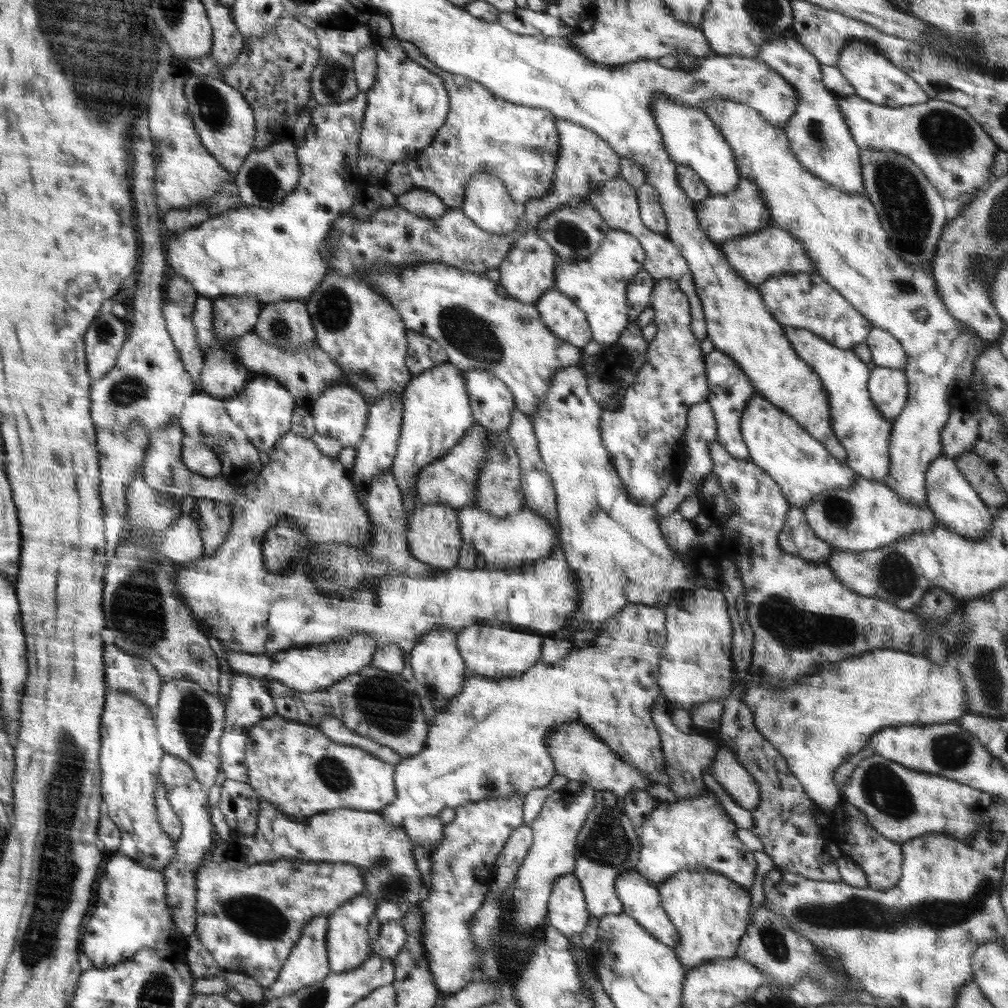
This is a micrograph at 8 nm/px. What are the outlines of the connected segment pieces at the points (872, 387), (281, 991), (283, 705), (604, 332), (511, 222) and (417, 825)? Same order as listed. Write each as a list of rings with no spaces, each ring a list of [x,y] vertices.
[[[875,367],[870,371],[867,388],[873,403],[888,422],[893,422],[906,406],[908,382],[905,371]]]
[[[321,916],[310,920],[306,924],[306,936],[302,936],[302,940],[298,939],[297,943],[298,948],[294,948],[294,956],[290,956],[290,960],[286,959],[286,968],[281,968],[282,976],[278,975],[278,978],[263,990],[265,1000],[292,995],[301,988],[320,983],[332,972],[329,968],[327,917]]]
[[[394,642],[378,647],[370,665],[330,687],[302,692],[273,679],[269,682],[268,691],[276,705],[276,714],[281,717],[320,728],[325,716],[335,716],[346,728],[398,752],[401,759],[406,759],[424,750],[429,726],[414,687],[400,673],[404,667],[403,650]]]
[[[610,229],[598,252],[594,252],[594,256],[588,260],[557,264],[556,290],[577,303],[578,308],[589,318],[593,339],[610,350],[628,327],[626,287],[641,272],[644,263],[645,249],[641,241],[629,232]]]
[[[478,173],[470,179],[469,186],[466,187],[462,210],[475,224],[486,229],[486,232],[507,235],[520,223],[521,216],[525,211],[525,205],[513,199],[502,179],[491,174]]]
[[[422,816],[422,818],[410,818],[406,820],[404,827],[410,836],[414,836],[414,846],[430,848],[429,861],[432,862],[431,854],[443,841],[445,826],[434,816]]]

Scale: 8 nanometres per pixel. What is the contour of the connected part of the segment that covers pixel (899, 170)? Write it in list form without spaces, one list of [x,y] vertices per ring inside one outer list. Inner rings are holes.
[[[866,149],[859,155],[865,194],[875,206],[884,232],[888,237],[888,247],[894,250],[898,258],[910,267],[920,267],[926,261],[935,258],[938,241],[950,220],[945,209],[945,200],[926,178],[926,175],[907,156],[894,151]]]

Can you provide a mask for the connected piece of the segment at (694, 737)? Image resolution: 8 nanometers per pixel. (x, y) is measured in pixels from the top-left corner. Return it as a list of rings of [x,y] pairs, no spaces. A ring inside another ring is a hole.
[[[662,693],[657,696],[652,712],[653,724],[660,730],[661,742],[662,746],[664,746],[665,773],[668,774],[668,782],[666,783],[678,799],[694,799],[694,797],[698,797],[700,793],[704,793],[704,790],[706,790],[702,781],[702,771],[712,764],[713,758],[716,758],[718,747],[716,747],[716,742],[696,734],[696,732],[686,734],[676,728],[672,723],[669,706],[670,702],[668,702],[665,694]]]

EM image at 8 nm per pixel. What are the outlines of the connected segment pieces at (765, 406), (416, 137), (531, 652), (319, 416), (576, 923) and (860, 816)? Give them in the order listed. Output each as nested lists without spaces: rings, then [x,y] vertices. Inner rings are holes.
[[[756,395],[746,403],[746,408],[740,419],[740,432],[744,444],[749,450],[748,460],[757,464],[778,483],[790,506],[803,508],[814,502],[816,496],[821,492],[832,488],[850,488],[855,481],[855,472],[847,465],[846,461],[834,458],[821,441],[810,436],[790,415],[764,397]]]
[[[376,33],[372,34],[371,46],[377,54],[377,80],[367,93],[368,110],[362,123],[357,163],[361,177],[368,183],[379,185],[394,163],[413,159],[433,144],[438,130],[448,118],[450,105],[442,79],[410,59],[397,40]],[[418,84],[428,84],[436,92],[434,104],[428,110],[412,102],[412,94]]]
[[[476,622],[457,633],[457,644],[468,672],[488,678],[514,678],[532,668],[541,658],[540,634],[524,634],[498,626],[498,623]]]
[[[345,383],[328,388],[310,406],[315,432],[334,438],[344,447],[357,445],[364,438],[365,428],[368,426],[368,403],[364,394]]]
[[[572,873],[557,880],[549,907],[547,922],[571,940],[575,940],[574,934],[580,934],[586,928],[591,915],[587,911],[579,880]]]
[[[841,801],[830,815],[831,829],[827,831],[829,841],[834,842],[840,849],[841,856],[854,861],[866,873],[868,887],[881,891],[892,888],[901,879],[903,852],[901,843],[884,838],[869,823],[866,815],[854,805]]]

